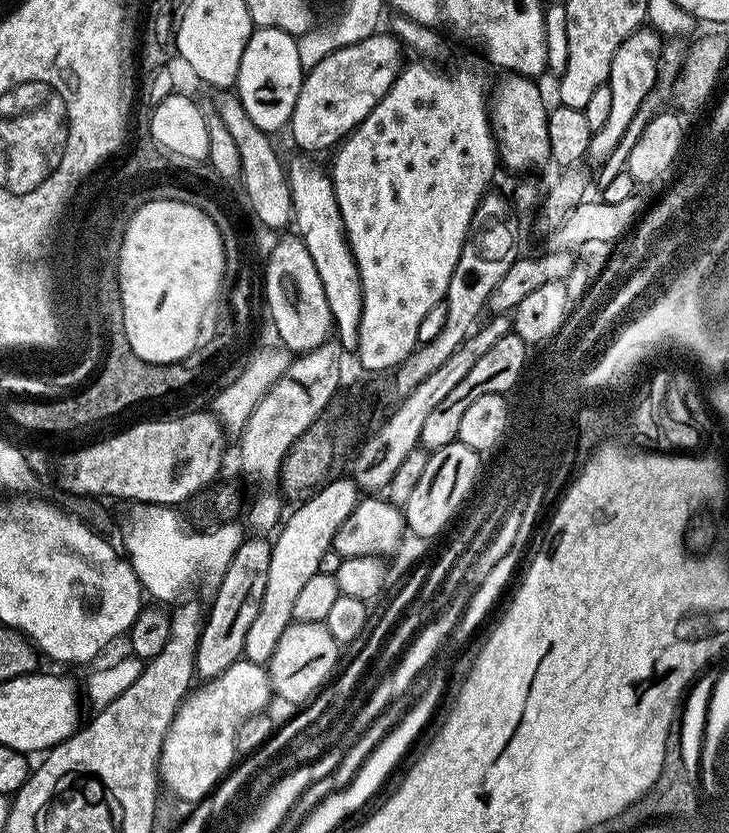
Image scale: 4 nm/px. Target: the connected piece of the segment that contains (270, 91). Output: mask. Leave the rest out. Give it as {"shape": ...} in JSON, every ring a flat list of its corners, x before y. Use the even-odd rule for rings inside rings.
{"shape":[[256,28,246,42,246,50,242,54,238,78,234,85,246,114,250,114,250,122,254,122,254,126,269,134,276,134,283,124,285,127,292,119,292,111,298,102,305,75,306,71,299,64,297,37,277,28]]}

